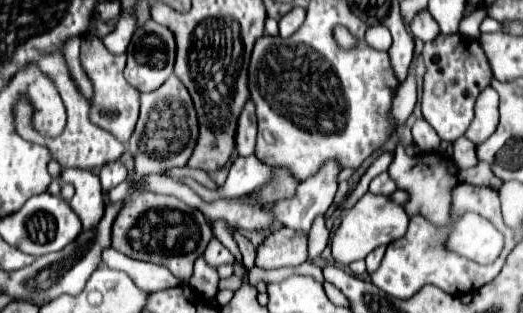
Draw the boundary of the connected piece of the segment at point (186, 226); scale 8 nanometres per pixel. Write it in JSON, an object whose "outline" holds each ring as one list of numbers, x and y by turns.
{"outline":[[141,192,127,202,127,206,119,210,111,228,111,244,115,250,135,260,167,266,181,282,191,278,193,262,203,254,211,238,213,234,199,212,189,214,189,206,179,202,175,196,161,196,153,192]]}

